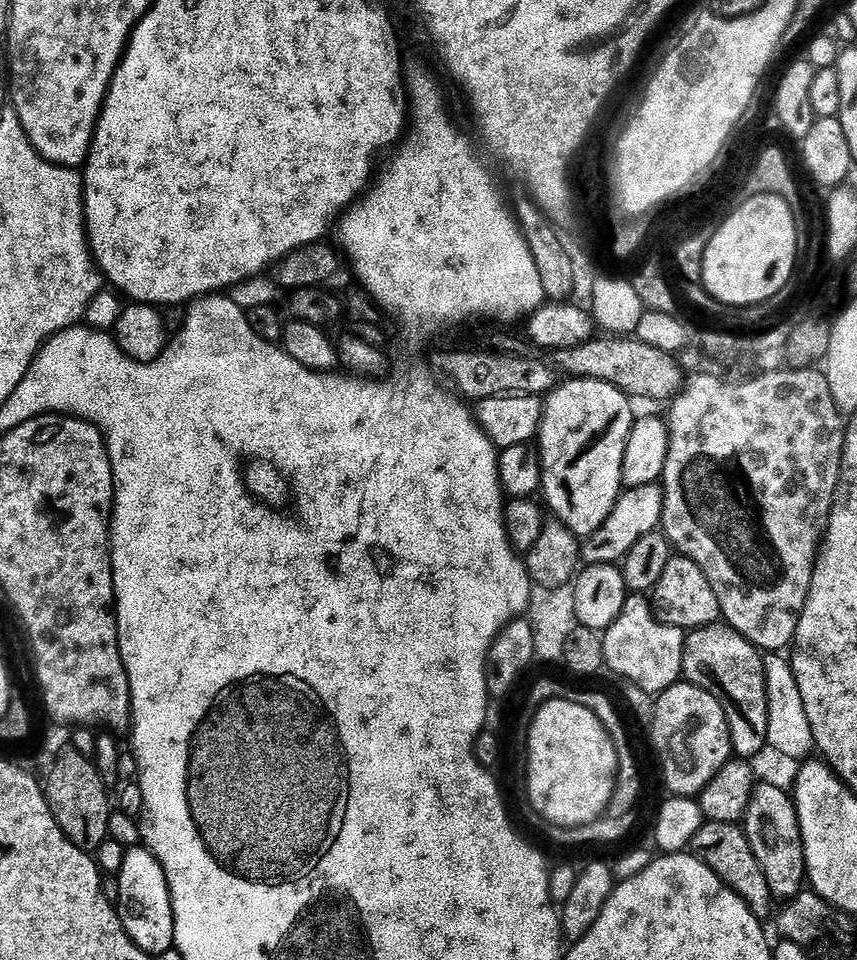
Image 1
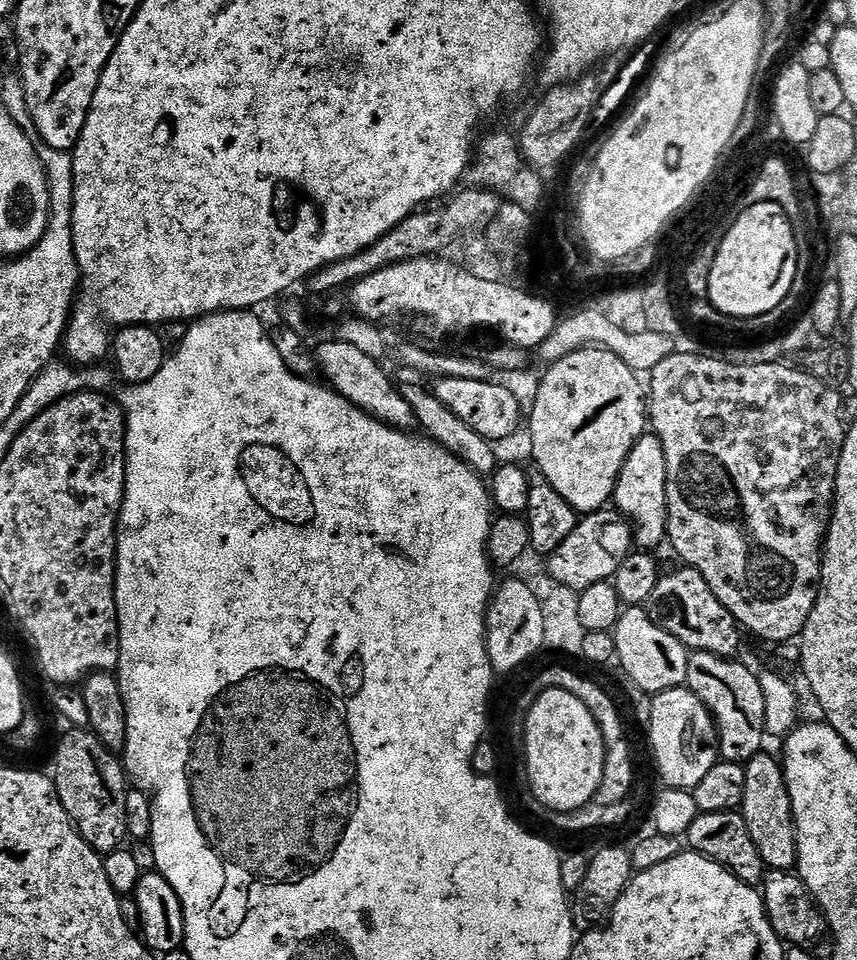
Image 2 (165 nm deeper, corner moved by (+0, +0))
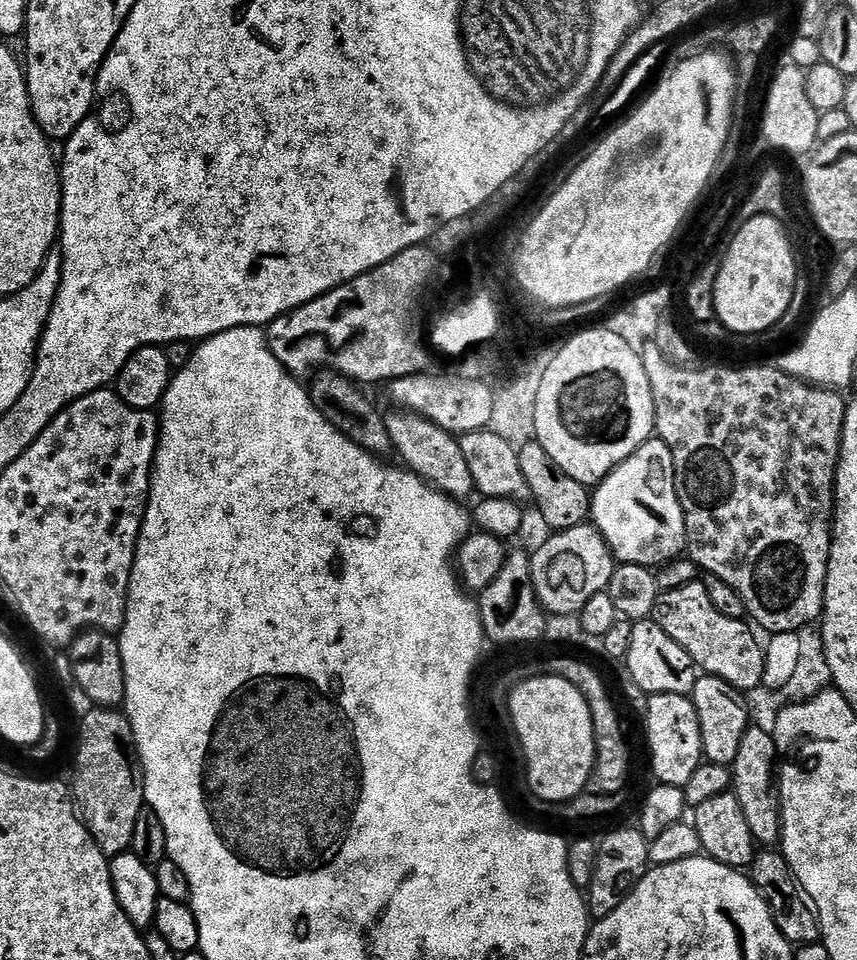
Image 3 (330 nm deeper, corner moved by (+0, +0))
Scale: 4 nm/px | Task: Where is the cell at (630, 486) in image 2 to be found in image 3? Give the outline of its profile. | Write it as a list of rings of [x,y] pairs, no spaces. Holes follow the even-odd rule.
[[[648,438],[644,445],[627,453],[624,460],[601,484],[595,485],[590,496],[590,520],[600,537],[608,544],[613,561],[620,564],[656,570],[659,564],[676,560],[685,551],[688,535],[682,506],[676,493],[676,479],[672,473],[672,455],[659,438]]]

